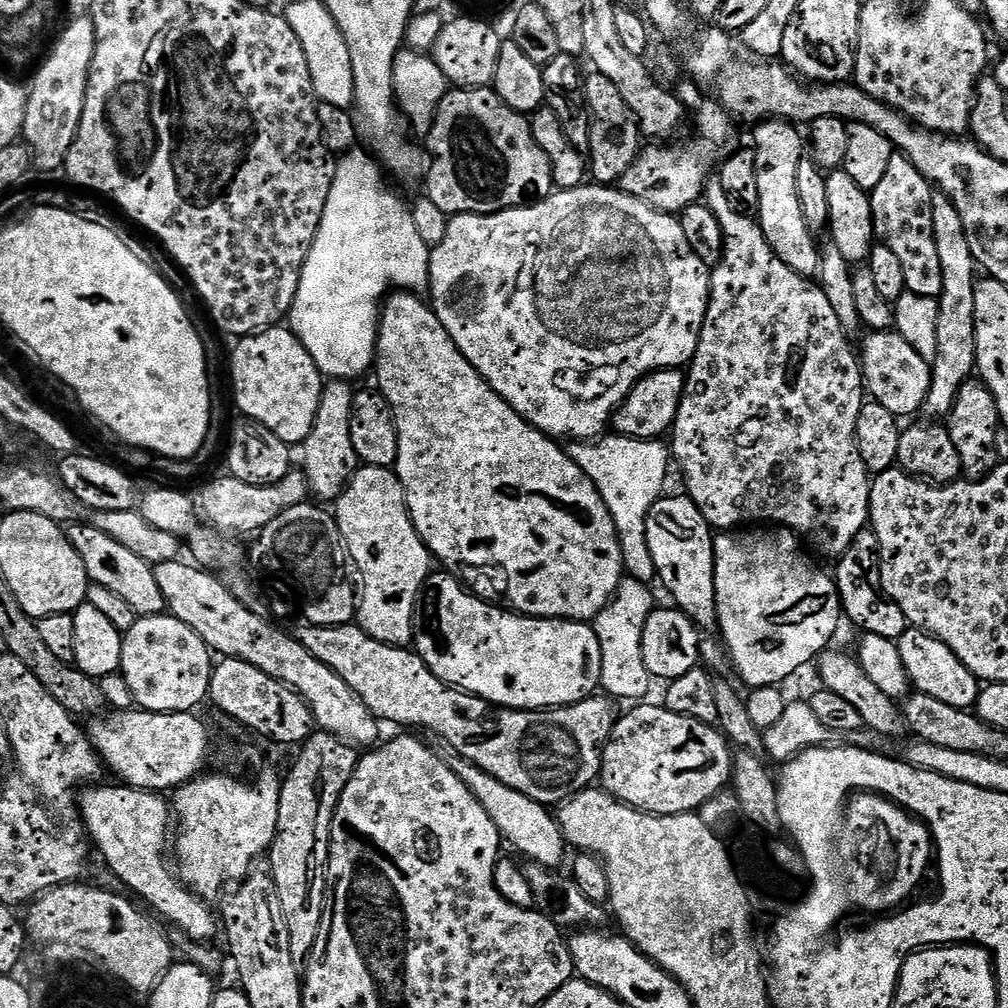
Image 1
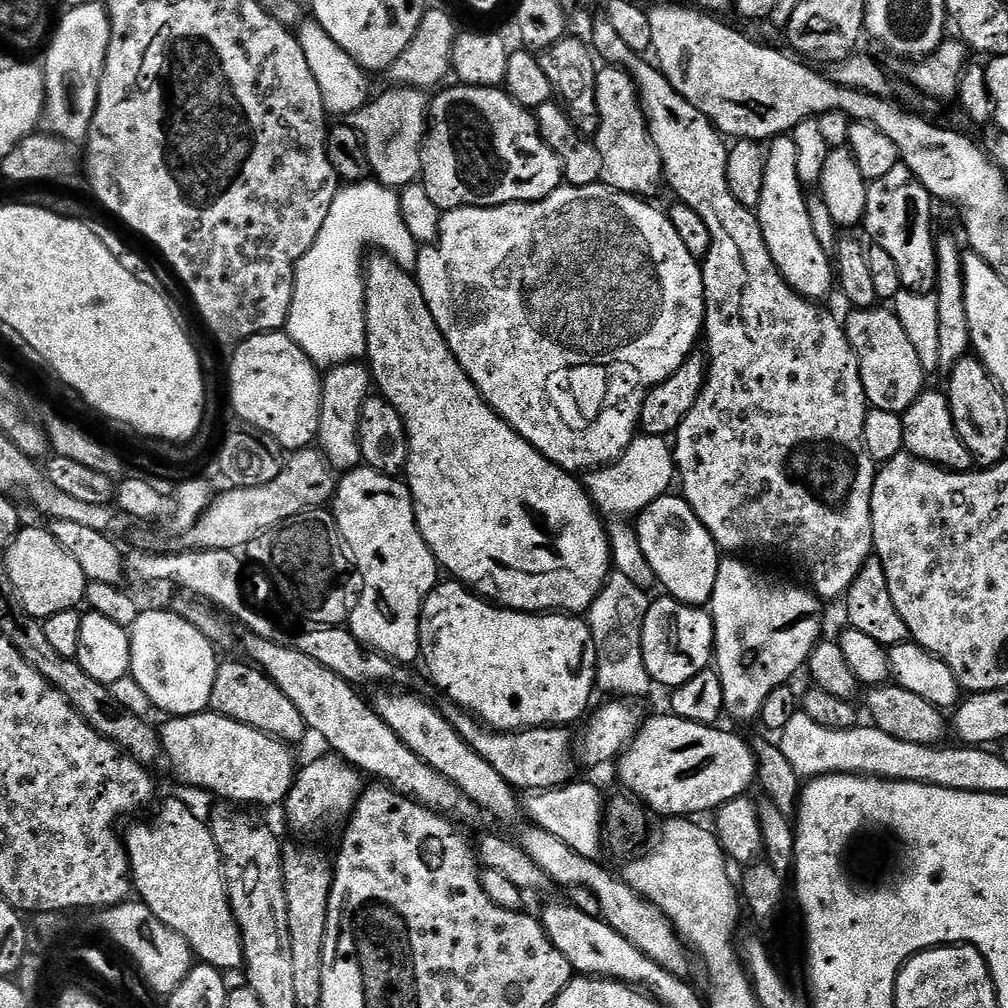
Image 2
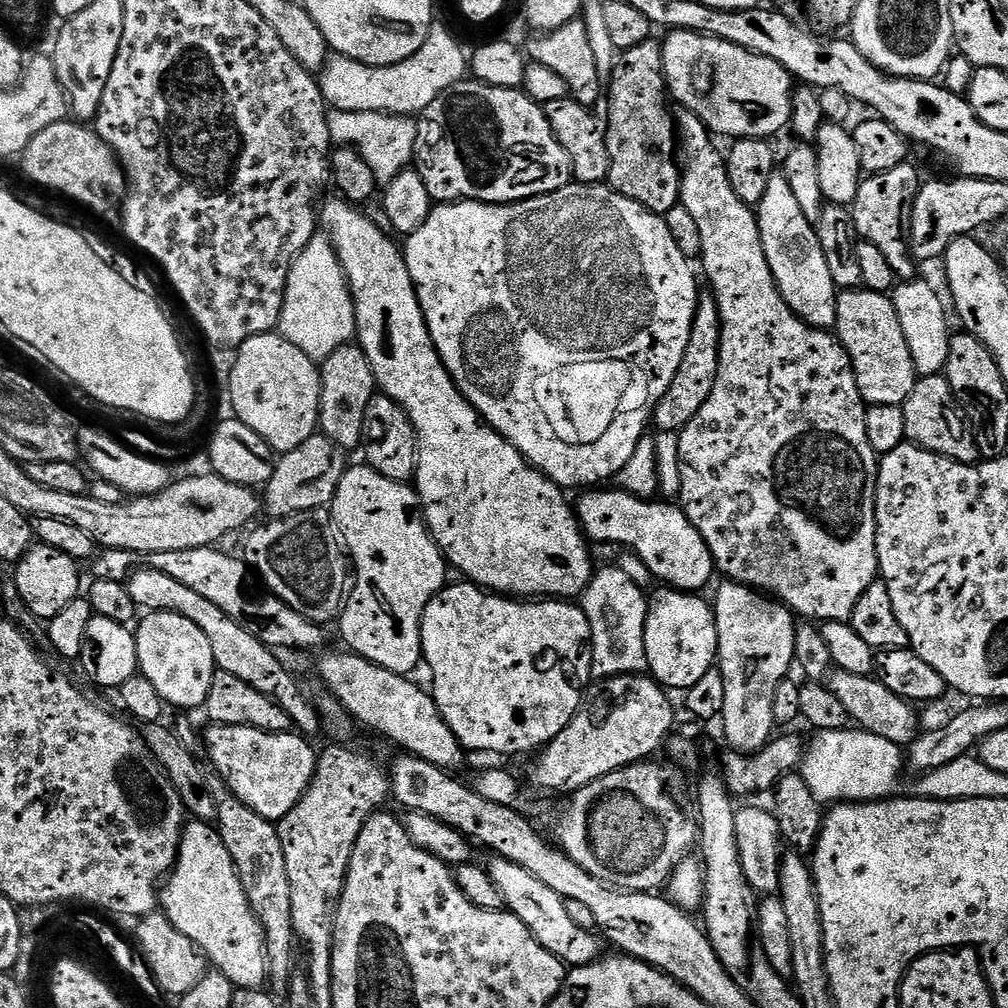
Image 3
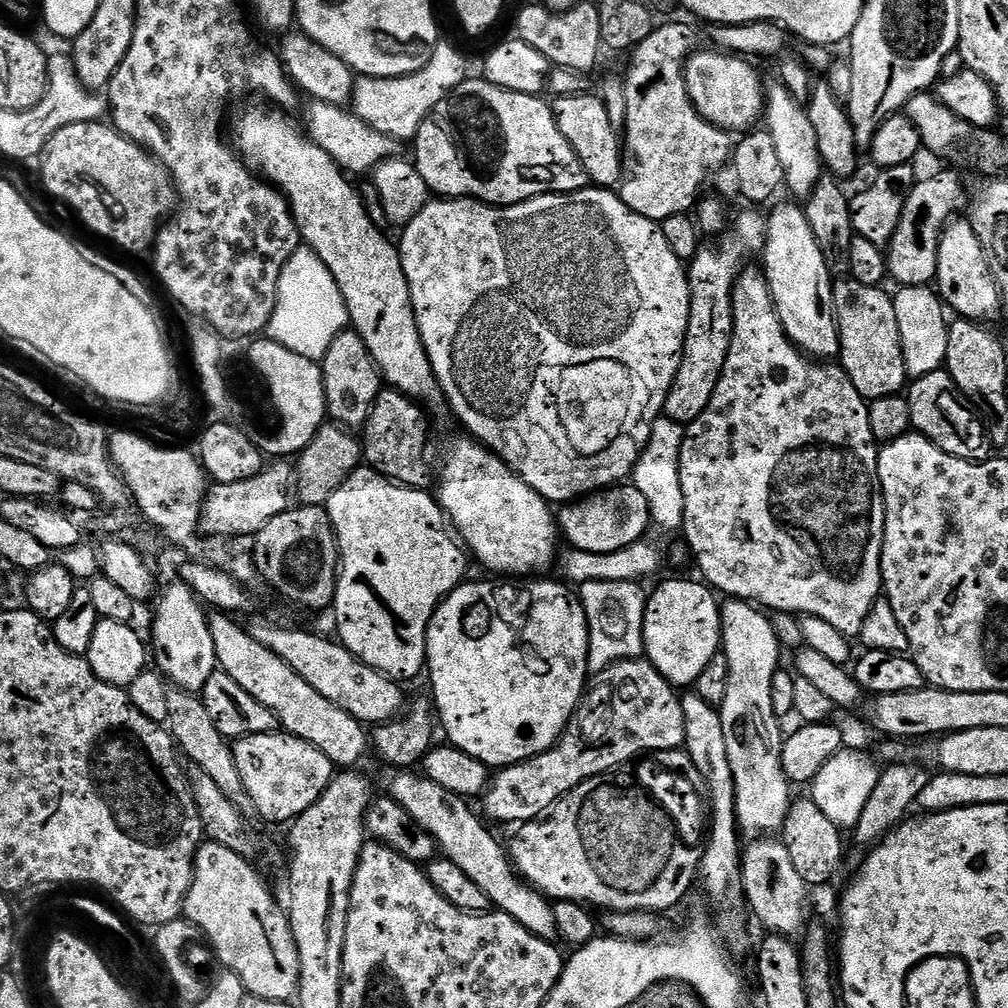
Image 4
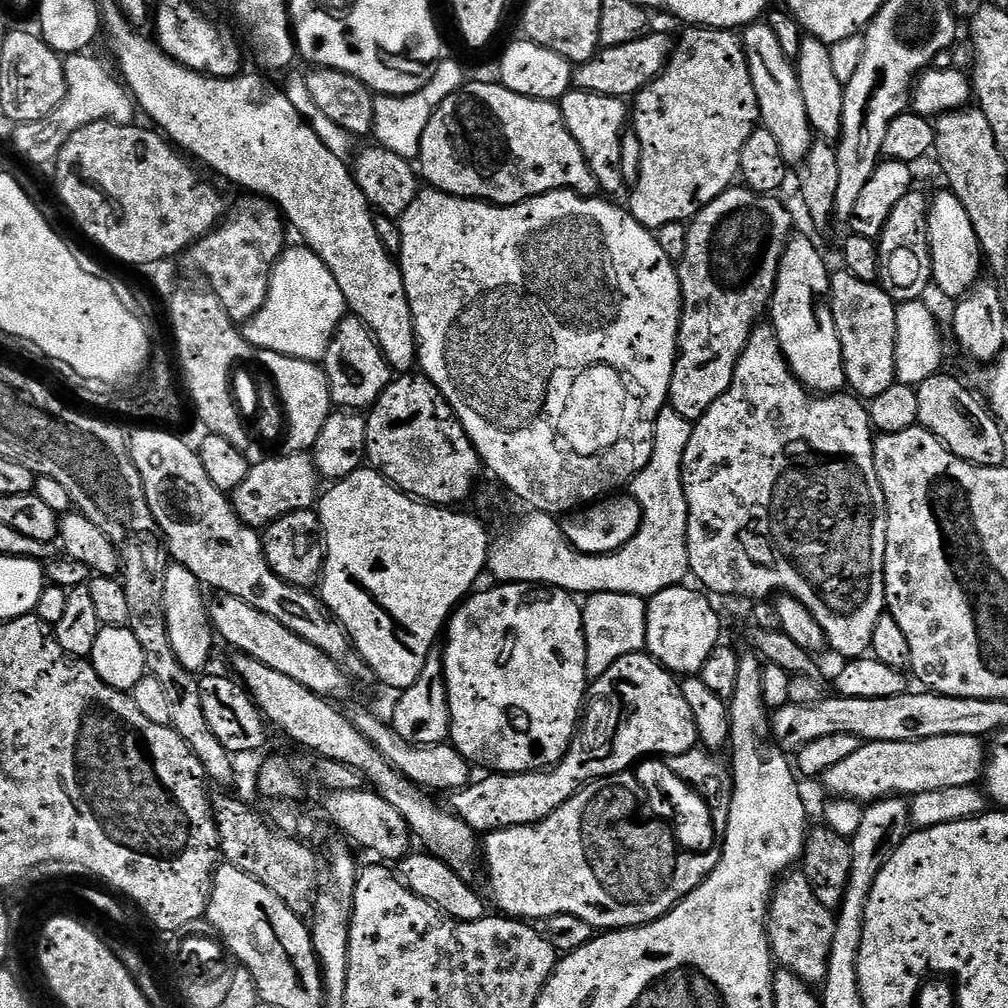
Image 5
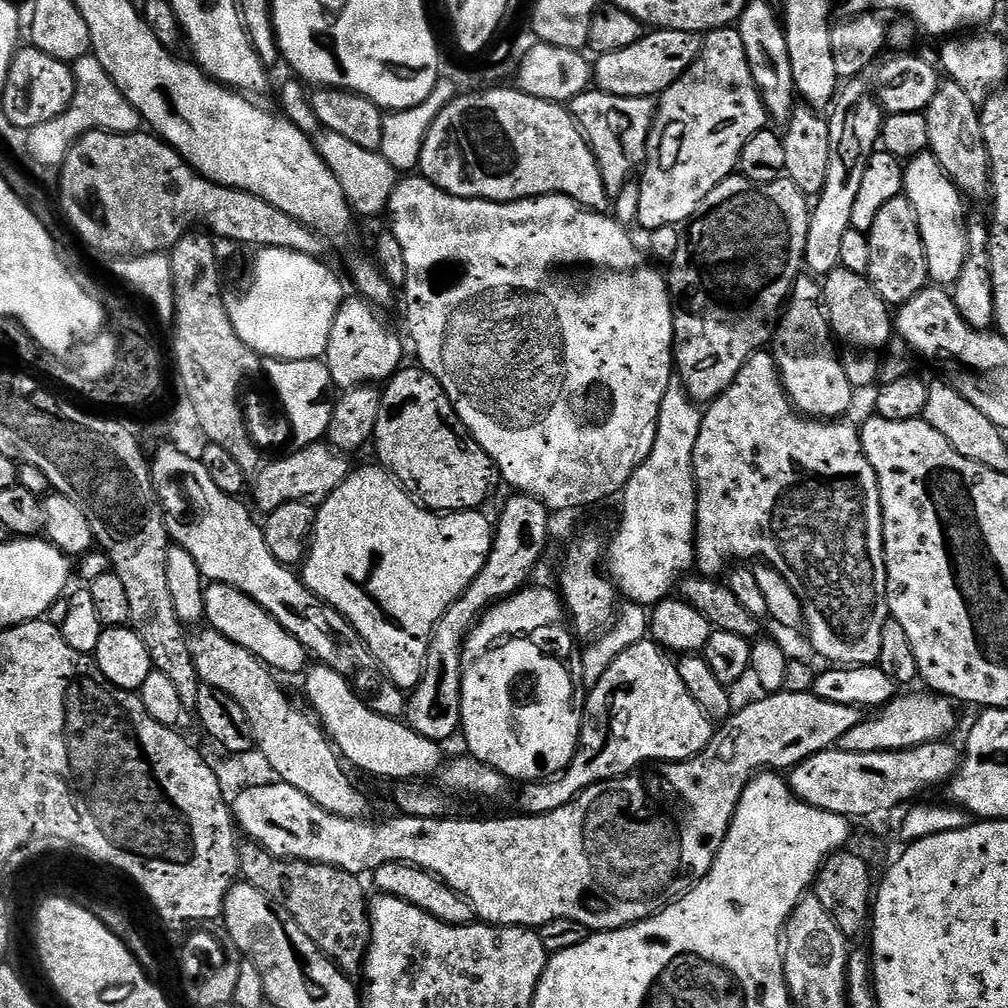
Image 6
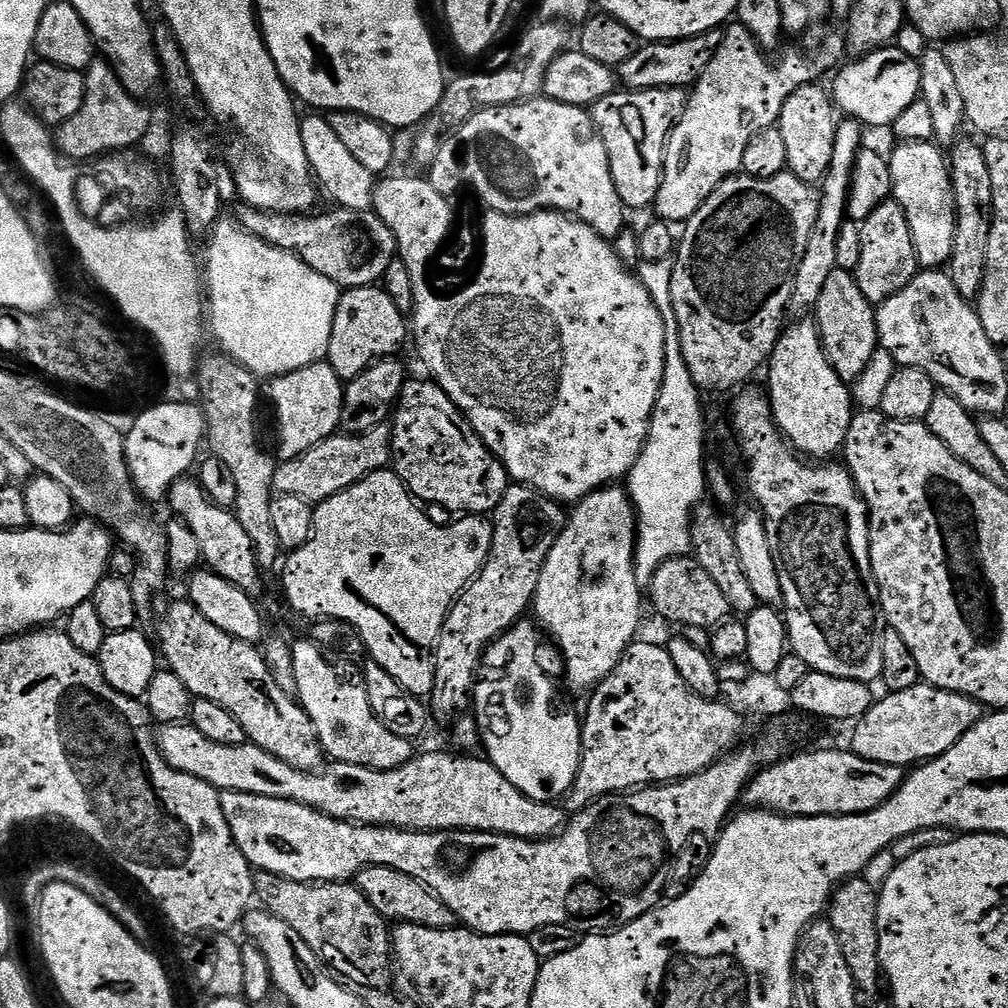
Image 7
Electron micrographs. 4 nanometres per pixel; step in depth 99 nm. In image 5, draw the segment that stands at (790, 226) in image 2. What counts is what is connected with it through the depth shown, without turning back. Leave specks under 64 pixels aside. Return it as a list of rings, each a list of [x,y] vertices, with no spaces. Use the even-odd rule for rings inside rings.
[[[800,234],[788,241],[778,270],[776,289],[770,305],[770,323],[782,346],[792,373],[805,388],[816,394],[836,394],[845,387],[842,346],[834,326],[834,314],[826,299],[830,268],[824,265],[820,252]]]

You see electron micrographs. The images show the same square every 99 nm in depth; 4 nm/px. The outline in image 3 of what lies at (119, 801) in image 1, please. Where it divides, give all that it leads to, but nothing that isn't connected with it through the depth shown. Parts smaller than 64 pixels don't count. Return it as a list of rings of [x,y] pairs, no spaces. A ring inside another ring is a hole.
[[[195,818],[184,826],[176,864],[158,892],[162,915],[200,949],[215,971],[230,978],[233,989],[263,989],[268,980],[268,956],[260,922],[252,913],[234,862],[211,823]]]

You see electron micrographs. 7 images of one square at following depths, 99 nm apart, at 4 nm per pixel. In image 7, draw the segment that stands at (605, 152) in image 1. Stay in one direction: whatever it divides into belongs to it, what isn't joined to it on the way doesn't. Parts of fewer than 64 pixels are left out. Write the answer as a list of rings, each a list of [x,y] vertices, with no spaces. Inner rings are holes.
[[[744,24],[727,25],[718,54],[710,58],[710,66],[706,66],[704,73],[691,85],[684,113],[673,123],[668,136],[664,173],[654,205],[659,219],[688,221],[723,180],[737,175],[750,138],[754,138],[758,130],[766,130],[779,121],[786,98],[802,86],[823,81],[823,76],[845,59],[846,36],[843,31],[828,32],[809,52],[788,48],[777,64],[768,64],[764,56],[767,56],[765,49]]]

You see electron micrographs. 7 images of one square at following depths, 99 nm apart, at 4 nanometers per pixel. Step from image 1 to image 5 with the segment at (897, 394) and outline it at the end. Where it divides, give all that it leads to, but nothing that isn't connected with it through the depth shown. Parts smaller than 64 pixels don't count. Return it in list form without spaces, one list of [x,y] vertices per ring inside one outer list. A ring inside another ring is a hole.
[[[846,270],[839,271],[831,273],[826,299],[834,314],[834,326],[838,330],[838,342],[842,346],[842,362],[847,387],[861,401],[867,402],[878,398],[878,394],[890,390],[890,386],[898,382],[896,378],[896,335],[898,334],[896,310],[898,304],[897,301],[890,299],[879,283],[862,282],[862,278],[854,278],[854,274]]]

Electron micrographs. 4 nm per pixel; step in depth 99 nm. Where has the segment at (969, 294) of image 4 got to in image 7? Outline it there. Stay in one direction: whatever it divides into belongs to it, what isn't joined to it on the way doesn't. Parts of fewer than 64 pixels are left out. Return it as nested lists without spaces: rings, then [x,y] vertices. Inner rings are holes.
[[[900,142],[895,146],[897,148],[890,152],[888,162],[892,175],[892,196],[903,206],[906,222],[910,222],[910,238],[914,238],[914,250],[921,269],[943,269],[954,250],[956,225],[949,161],[932,142]]]

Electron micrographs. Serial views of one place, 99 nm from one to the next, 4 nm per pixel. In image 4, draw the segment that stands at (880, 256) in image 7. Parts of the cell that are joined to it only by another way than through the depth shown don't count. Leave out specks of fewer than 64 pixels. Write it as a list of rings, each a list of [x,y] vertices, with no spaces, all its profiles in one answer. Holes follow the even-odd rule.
[[[936,172],[933,176],[917,179],[916,185],[904,197],[902,218],[894,238],[888,243],[886,259],[888,276],[905,288],[922,288],[931,285],[938,270],[940,235],[944,233],[956,212],[966,204],[964,184],[952,172]]]

